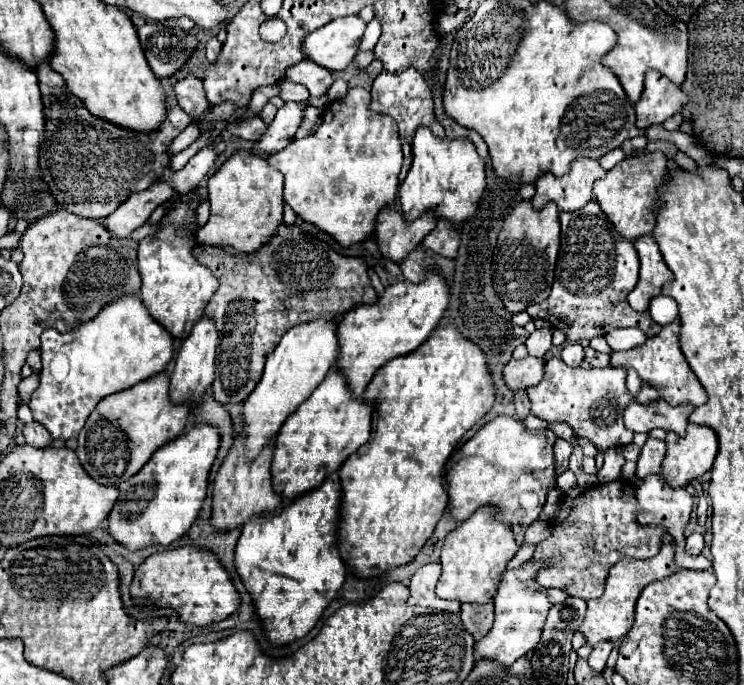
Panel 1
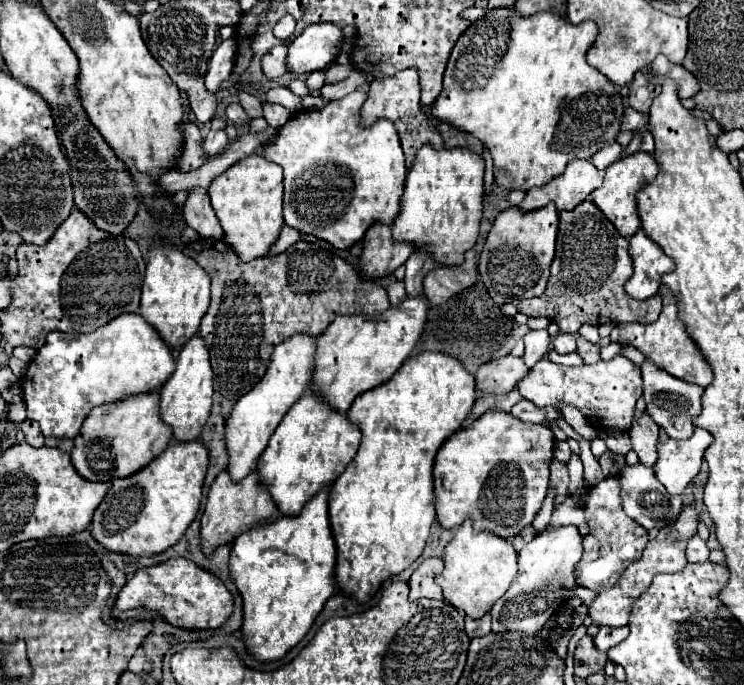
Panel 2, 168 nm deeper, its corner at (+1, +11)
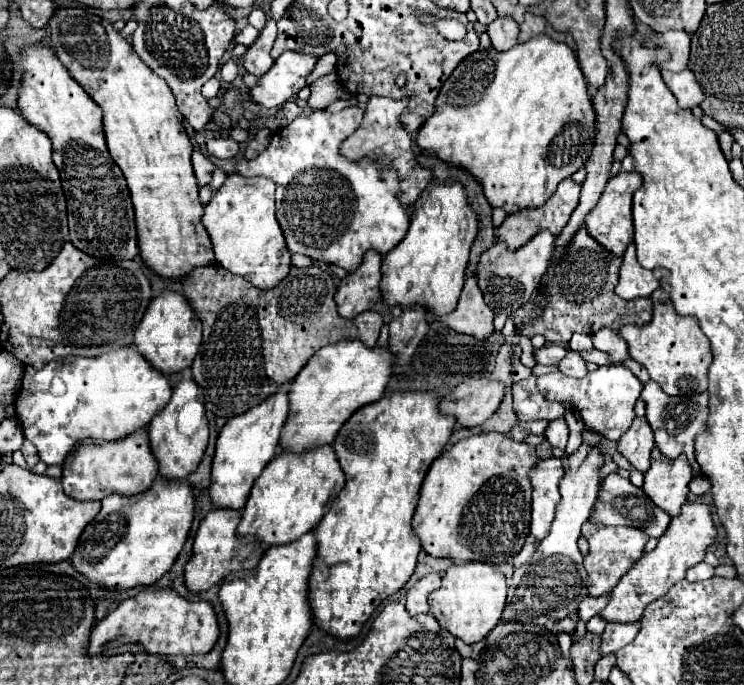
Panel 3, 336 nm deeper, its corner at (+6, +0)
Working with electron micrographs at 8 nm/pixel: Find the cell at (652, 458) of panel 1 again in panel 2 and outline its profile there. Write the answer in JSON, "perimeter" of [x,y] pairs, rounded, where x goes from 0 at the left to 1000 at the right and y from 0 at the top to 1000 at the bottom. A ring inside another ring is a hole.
{"perimeter":[[[863,604],[849,616],[847,625],[847,639],[849,639],[849,657],[858,663],[860,674],[868,680],[879,680],[884,669],[884,619],[874,613],[874,607]]]}

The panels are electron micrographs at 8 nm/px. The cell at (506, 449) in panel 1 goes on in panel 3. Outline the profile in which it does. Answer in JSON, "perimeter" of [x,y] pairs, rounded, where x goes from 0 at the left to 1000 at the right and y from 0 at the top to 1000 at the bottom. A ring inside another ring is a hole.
{"perimeter":[[[647,632],[647,635],[636,635],[630,641],[620,641],[617,647],[606,650],[601,658],[595,658],[590,664],[587,673],[582,673],[571,702],[569,702],[569,711],[566,711],[566,726],[563,726],[563,737],[560,737],[560,746],[555,752],[555,778],[558,784],[566,790],[566,799],[574,810],[579,813],[601,813],[601,816],[609,816],[612,822],[620,822],[620,819],[647,819],[647,822],[687,822],[687,813],[695,810],[711,781],[711,758],[714,758],[714,705],[711,705],[711,685],[716,679],[722,679],[724,667],[719,664],[719,653],[716,650],[708,650],[708,647],[698,647],[698,644],[690,644],[684,641],[681,635],[673,635],[673,632]]]}

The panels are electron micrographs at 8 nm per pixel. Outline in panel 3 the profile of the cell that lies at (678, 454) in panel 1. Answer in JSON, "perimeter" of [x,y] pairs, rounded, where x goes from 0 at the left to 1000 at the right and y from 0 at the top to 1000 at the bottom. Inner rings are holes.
{"perimeter":[[[921,664],[910,670],[875,670],[875,682],[867,691],[864,717],[886,743],[902,755],[910,755],[915,749],[915,737],[923,731],[923,708],[929,696],[929,679]]]}

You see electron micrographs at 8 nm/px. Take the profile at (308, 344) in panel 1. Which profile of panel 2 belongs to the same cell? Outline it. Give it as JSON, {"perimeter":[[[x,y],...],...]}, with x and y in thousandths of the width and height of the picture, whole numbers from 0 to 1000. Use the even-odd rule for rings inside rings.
{"perimeter":[[[392,488],[387,496],[374,502],[363,520],[363,531],[349,558],[328,575],[304,613],[304,654],[306,654],[306,686],[312,701],[325,701],[341,680],[347,666],[355,660],[360,639],[390,599],[390,593],[414,569],[422,546],[425,491]]]}

